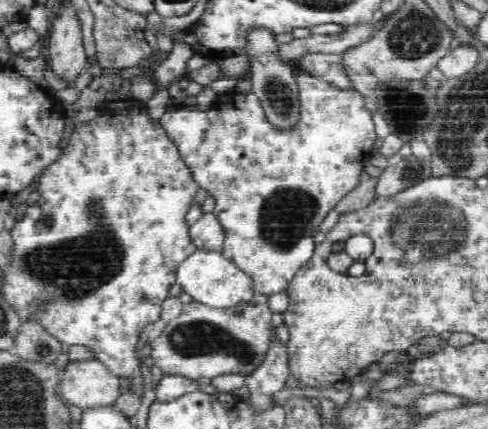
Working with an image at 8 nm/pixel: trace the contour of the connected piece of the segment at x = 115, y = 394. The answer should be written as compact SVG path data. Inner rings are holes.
M98 359L68 363L60 393L82 410L112 406L121 394L120 380Z

